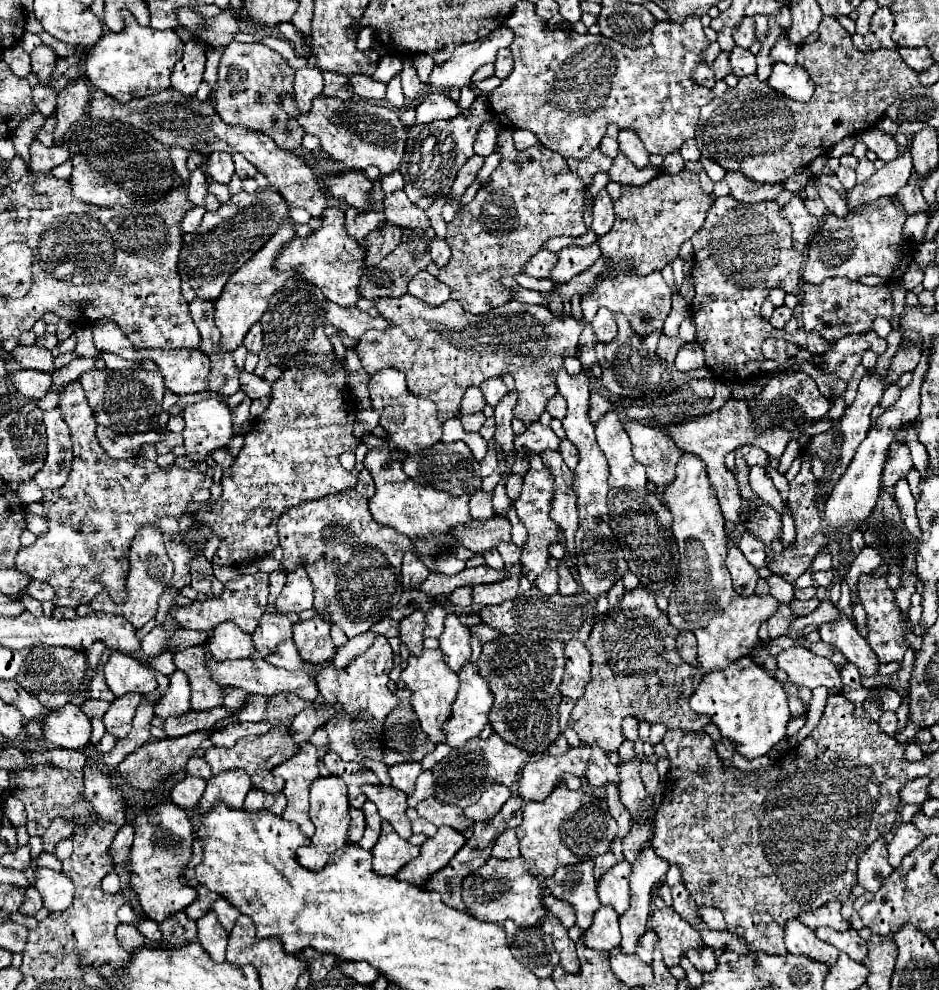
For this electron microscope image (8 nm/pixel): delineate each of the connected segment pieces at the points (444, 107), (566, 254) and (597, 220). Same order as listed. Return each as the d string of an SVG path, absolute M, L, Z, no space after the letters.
M429 93L425 97L425 101L417 105L417 117L415 117L413 125L429 123L429 121L435 121L435 119L451 119L451 117L455 117L459 113L461 113L461 109L447 95Z
M595 245L591 247L563 247L559 253L559 259L555 263L555 267L549 273L549 281L553 283L567 283L569 279L573 279L575 275L579 275L581 271L589 269L595 259L599 257L599 251L595 251Z
M603 189L593 203L593 223L591 223L591 231L597 237L603 237L605 233L609 233L609 229L613 227L615 221L615 213L613 213L613 201L609 197L609 193Z

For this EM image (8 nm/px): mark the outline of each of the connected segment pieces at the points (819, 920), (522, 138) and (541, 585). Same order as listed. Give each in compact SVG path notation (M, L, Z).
M829 903L823 905L817 911L811 913L801 913L799 921L805 923L809 929L819 929L819 927L831 927L835 931L845 931L849 929L849 921L841 917L841 903Z
M515 129L513 139L515 139L515 149L517 151L523 151L523 149L527 149L527 147L531 147L531 145L537 143L537 137L533 137L533 133L521 131L521 129Z
M547 567L545 573L541 573L541 577L537 577L535 587L543 593L543 595L555 595L557 593L557 571Z

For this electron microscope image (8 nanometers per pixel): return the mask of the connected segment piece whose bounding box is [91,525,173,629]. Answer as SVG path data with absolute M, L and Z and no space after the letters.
M147 525L147 527L139 529L139 533L131 545L129 561L131 561L131 571L127 575L125 603L119 603L119 605L112 603L107 591L104 590L91 601L91 607L101 613L119 613L119 615L127 617L135 629L141 629L149 619L153 619L157 615L157 601L159 601L161 593L165 591L165 587L169 585L171 575L173 575L173 563L165 553L163 537L157 527Z

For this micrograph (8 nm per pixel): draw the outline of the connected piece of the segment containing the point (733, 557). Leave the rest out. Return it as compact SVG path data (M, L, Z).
M731 547L729 553L727 553L727 569L731 573L731 579L733 579L733 587L739 595L743 597L749 597L755 593L755 585L757 585L757 579L759 579L759 573L757 569L745 559L745 555L737 549L737 547Z

